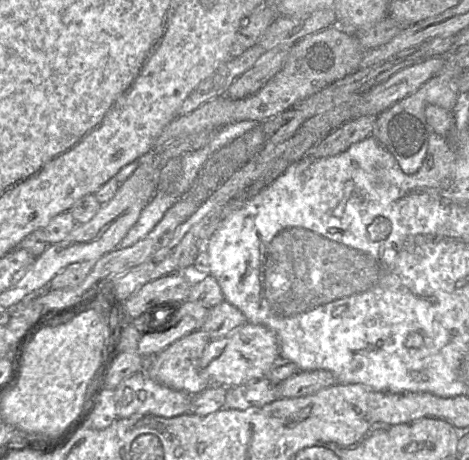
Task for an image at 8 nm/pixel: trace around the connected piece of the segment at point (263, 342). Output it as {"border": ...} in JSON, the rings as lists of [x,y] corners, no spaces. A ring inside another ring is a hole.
{"border":[[[246,322],[223,337],[211,339],[203,351],[200,365],[212,384],[236,387],[264,378],[279,356],[276,335],[264,326]]]}

